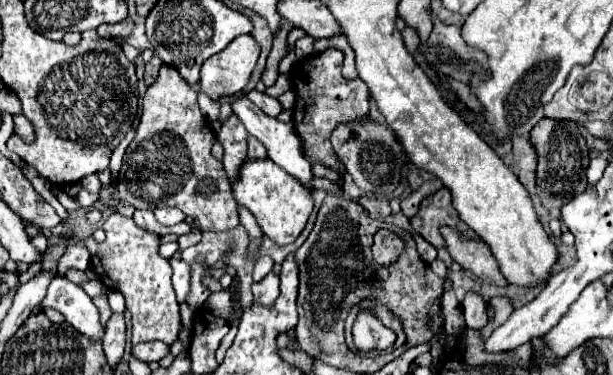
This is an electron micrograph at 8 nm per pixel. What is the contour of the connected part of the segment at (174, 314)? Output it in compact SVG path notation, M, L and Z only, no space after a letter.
M110 214L102 224L106 239L102 244L92 238L86 240L90 250L90 266L100 282L124 294L126 308L132 312L132 344L160 340L172 344L180 330L180 308L170 284L170 262L158 254L160 236L142 230L132 218L122 214Z

